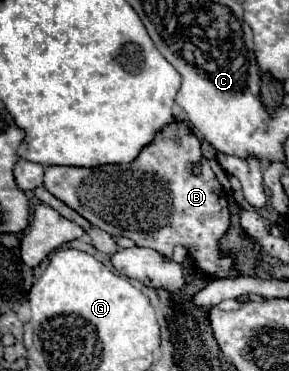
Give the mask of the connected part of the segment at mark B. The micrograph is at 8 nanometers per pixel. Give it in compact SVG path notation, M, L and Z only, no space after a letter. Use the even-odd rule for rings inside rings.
M188 121L168 123L164 129L158 131L154 141L146 145L132 163L100 165L92 169L50 165L46 167L44 187L54 197L58 197L68 207L72 207L76 213L80 213L84 219L88 219L92 225L104 229L112 237L128 237L136 241L138 247L150 247L160 251L162 255L172 255L172 249L176 245L184 245L194 257L194 263L202 273L210 277L220 277L220 279L238 277L238 273L234 271L232 259L224 257L218 247L220 237L228 231L228 225L230 225L228 199L210 163L202 157L200 139L194 135L192 125Z

